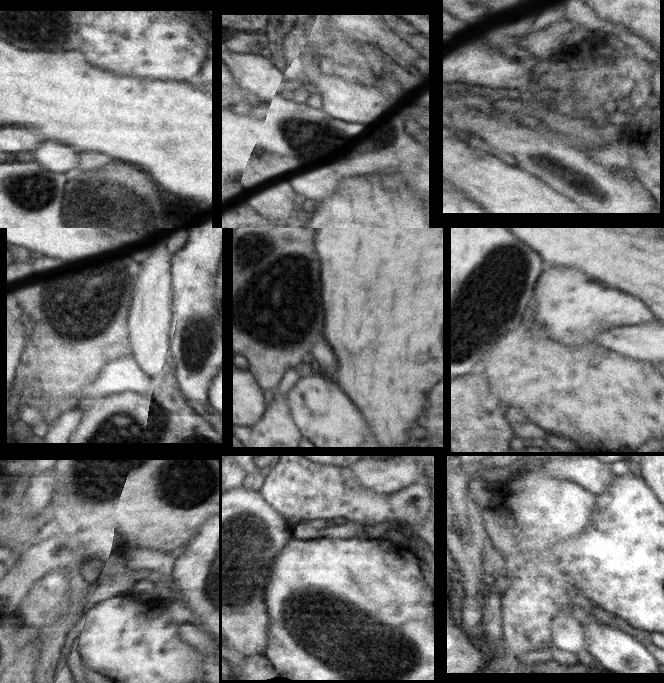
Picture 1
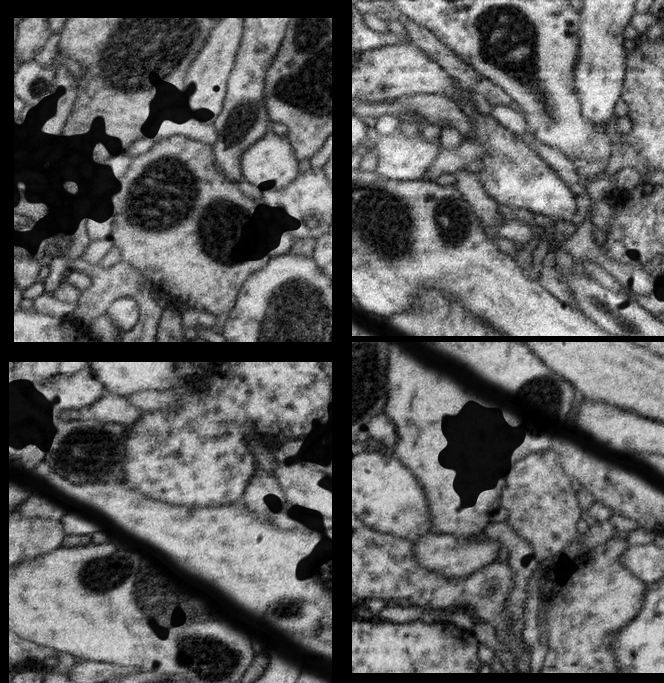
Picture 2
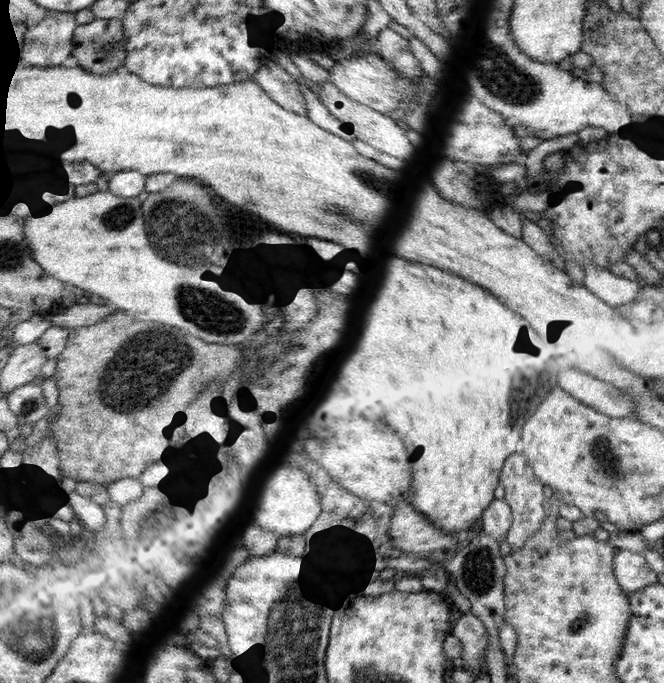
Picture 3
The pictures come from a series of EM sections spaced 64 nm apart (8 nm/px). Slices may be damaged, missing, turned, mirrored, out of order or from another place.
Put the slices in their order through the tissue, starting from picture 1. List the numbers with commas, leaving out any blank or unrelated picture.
1, 2, 3

